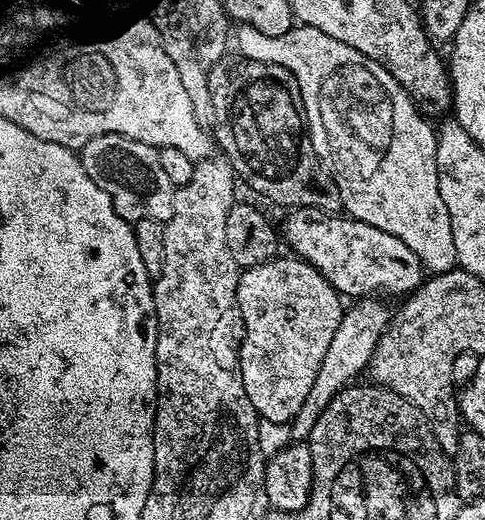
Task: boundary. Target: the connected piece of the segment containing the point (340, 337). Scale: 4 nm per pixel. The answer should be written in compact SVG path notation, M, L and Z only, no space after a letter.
M362 297L345 308L340 321L340 329L332 337L332 345L328 345L328 353L324 353L324 361L320 361L320 373L316 373L316 381L312 381L312 390L304 397L304 405L300 405L300 413L289 424L290 437L294 441L309 440L312 425L328 409L328 405L345 387L351 386L358 374L365 372L370 365L370 358L380 341L380 337L390 325L391 308L386 308L378 297Z

